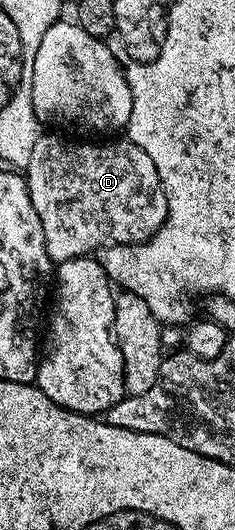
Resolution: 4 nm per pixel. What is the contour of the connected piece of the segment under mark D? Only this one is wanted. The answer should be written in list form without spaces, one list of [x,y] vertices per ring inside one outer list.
[[[43,133],[25,166],[29,197],[45,233],[45,249],[55,265],[118,243],[143,243],[167,219],[167,198],[157,165],[145,149],[130,141],[79,142],[83,143]]]

